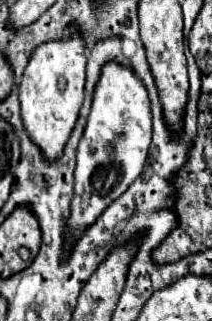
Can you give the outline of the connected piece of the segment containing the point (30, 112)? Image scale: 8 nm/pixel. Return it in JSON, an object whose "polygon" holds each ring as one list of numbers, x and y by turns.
{"polygon":[[76,32,72,40,52,40,42,44,32,54,20,84,20,118,28,138,42,150,42,156,54,162,62,156,70,132,76,124,78,112,84,102,84,70,86,46,84,38]]}

